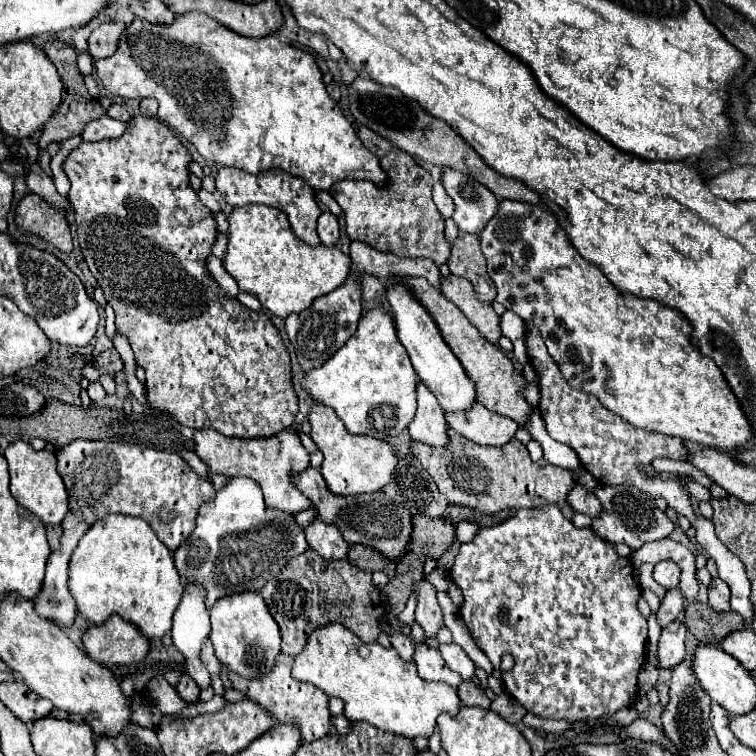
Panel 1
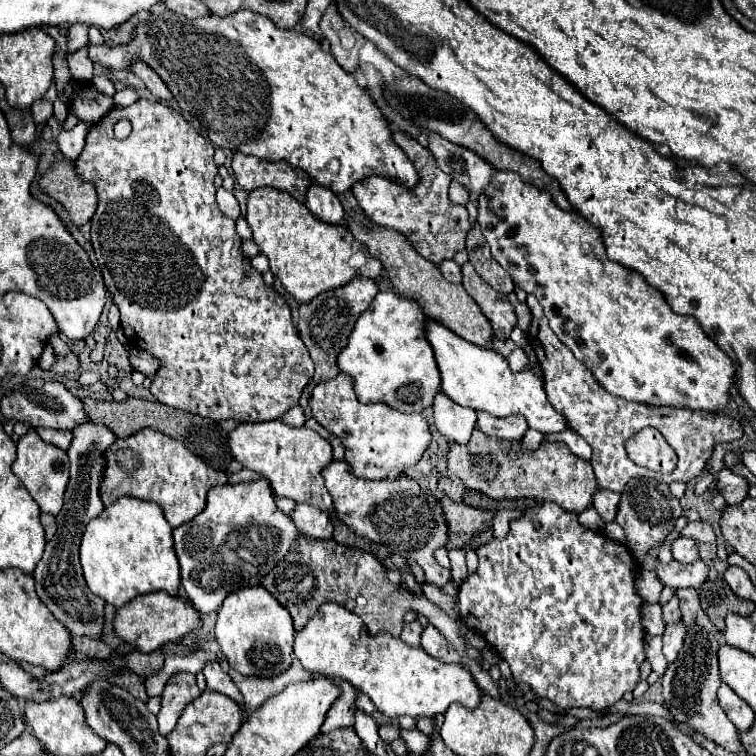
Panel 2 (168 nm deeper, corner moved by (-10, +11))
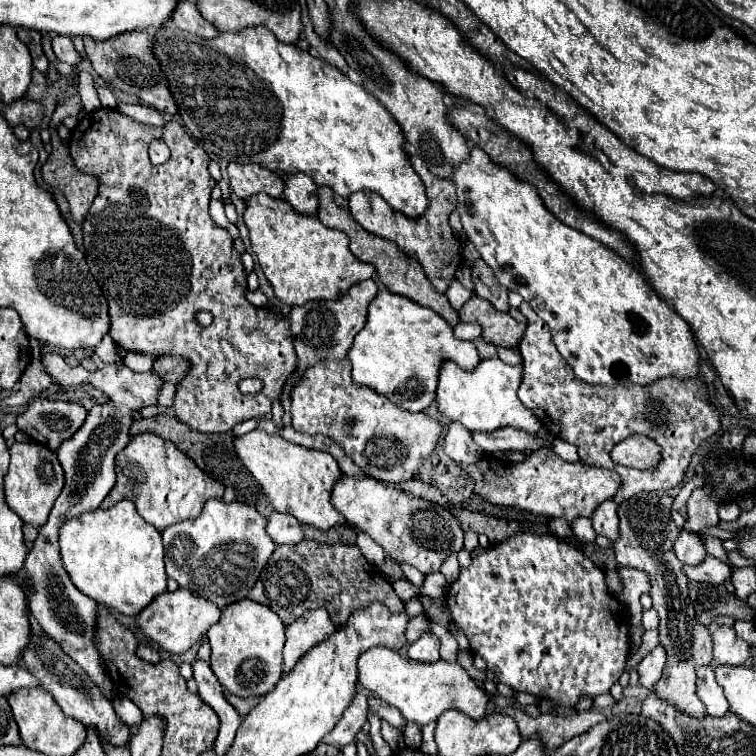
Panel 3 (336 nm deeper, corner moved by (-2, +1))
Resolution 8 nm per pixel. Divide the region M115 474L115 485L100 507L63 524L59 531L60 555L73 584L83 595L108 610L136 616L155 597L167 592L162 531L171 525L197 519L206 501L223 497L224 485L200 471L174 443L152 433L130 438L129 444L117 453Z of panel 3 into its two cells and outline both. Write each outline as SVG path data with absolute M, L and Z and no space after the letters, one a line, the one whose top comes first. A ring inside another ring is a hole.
M152 433L130 438L129 444L117 453L115 474L115 485L101 502L102 509L119 501L132 501L145 522L160 532L171 525L197 519L206 501L222 498L224 494L224 485L200 471L174 443Z
M119 501L108 509L100 506L66 521L59 531L59 548L64 568L75 587L98 606L126 616L136 616L155 597L167 592L168 575L164 567L162 532L145 522L132 501Z

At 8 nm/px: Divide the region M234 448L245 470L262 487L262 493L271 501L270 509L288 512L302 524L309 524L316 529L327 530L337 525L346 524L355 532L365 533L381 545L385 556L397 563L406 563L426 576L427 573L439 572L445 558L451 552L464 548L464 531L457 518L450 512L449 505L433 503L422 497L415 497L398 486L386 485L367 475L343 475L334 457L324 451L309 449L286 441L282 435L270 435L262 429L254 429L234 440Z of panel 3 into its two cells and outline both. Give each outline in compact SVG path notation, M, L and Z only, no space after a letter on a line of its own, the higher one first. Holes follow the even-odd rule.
M254 429L234 440L234 448L245 470L262 487L271 501L270 509L288 512L302 524L327 530L344 524L344 518L331 504L333 485L342 475L334 457L324 451L309 449L286 441L282 435L270 435Z
M342 474L333 485L330 501L344 518L344 524L355 532L371 537L381 545L385 556L414 567L423 576L439 572L451 552L464 548L464 531L450 512L449 505L415 497L398 486L386 485L374 477Z

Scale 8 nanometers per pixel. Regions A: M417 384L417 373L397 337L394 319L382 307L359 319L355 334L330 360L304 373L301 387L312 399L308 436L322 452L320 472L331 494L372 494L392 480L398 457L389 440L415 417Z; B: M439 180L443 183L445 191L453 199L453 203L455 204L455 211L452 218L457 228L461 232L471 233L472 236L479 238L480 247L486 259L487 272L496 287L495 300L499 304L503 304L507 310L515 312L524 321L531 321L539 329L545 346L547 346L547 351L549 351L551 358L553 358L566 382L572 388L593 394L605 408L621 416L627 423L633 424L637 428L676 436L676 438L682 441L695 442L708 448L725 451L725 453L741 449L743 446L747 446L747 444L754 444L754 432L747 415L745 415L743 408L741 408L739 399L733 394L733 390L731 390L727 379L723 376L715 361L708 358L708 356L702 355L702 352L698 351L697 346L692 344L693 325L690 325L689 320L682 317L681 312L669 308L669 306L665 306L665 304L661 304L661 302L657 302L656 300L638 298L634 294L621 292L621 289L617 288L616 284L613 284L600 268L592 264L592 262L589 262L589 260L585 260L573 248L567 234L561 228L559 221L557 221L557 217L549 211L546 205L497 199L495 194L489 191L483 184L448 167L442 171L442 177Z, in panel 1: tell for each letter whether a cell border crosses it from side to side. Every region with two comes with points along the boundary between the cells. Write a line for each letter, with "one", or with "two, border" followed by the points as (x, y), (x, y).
A: two, border (312, 401), (318, 401), (331, 408), (351, 434), (371, 435), (388, 441)
B: two, border (501, 200), (498, 203), (496, 213), (485, 225), (479, 237)

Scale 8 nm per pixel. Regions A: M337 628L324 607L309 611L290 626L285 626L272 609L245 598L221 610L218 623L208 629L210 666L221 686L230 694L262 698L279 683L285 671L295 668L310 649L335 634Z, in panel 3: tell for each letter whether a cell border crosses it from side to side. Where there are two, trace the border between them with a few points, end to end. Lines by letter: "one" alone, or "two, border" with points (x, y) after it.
A: two, border (286, 626), (284, 629), (285, 639), (281, 649), (282, 667), (285, 670)

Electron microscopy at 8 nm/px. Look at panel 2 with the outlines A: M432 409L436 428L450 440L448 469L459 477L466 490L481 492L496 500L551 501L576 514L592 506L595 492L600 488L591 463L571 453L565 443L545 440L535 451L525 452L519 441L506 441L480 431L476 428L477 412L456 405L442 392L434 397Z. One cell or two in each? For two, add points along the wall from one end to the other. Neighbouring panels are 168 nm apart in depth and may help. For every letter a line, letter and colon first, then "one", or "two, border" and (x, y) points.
A: two, border (476, 428), (471, 432), (469, 439), (465, 443), (450, 442)

